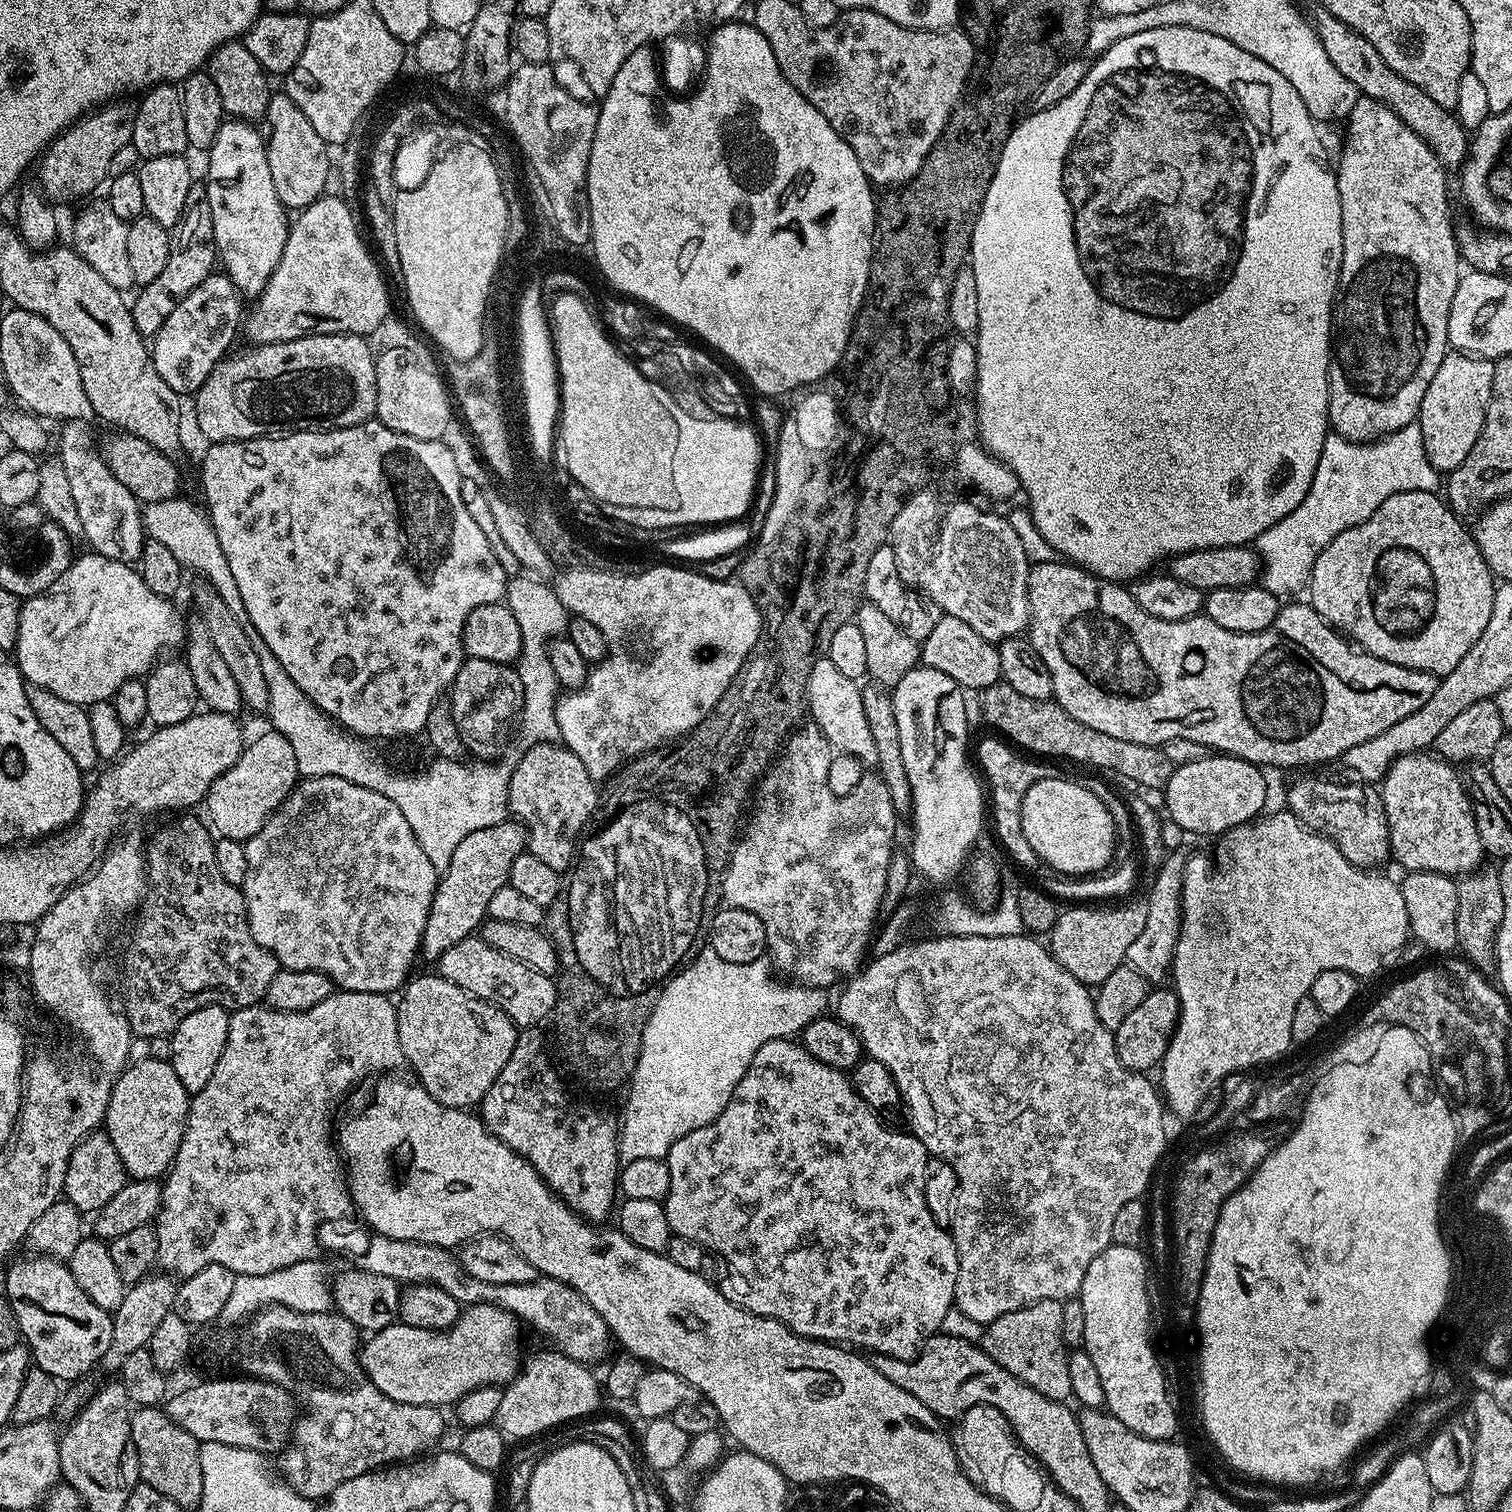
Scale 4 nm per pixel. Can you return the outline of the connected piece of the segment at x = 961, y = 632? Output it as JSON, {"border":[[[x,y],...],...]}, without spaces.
{"border":[[[941,615],[938,626],[920,644],[920,659],[923,667],[942,670],[949,678],[965,690],[983,690],[1001,683],[1000,649],[995,643],[982,634],[977,634],[967,622],[962,622],[953,616]]]}

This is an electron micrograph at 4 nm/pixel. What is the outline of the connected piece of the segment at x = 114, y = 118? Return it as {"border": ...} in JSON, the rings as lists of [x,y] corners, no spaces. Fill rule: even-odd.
{"border":[[[111,101],[80,117],[48,146],[40,163],[39,189],[50,200],[72,200],[92,193],[109,179],[111,159],[115,152],[131,143],[136,104]]]}

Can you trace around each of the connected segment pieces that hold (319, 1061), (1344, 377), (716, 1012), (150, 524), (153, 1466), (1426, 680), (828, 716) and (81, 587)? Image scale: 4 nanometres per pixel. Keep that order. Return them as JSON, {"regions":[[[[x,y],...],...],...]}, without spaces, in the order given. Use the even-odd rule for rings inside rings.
{"regions":[[[[333,990],[326,1002],[318,1002],[318,1006],[310,1006],[310,1010],[283,1012],[259,1003],[229,1015],[222,1058],[218,1058],[218,1066],[214,1066],[214,1075],[210,1077],[210,1082],[206,1082],[206,1086],[202,1086],[202,1090],[198,1090],[191,1097],[188,1105],[188,1125],[182,1134],[178,1154],[162,1180],[164,1193],[160,1203],[160,1215],[156,1217],[154,1227],[158,1238],[156,1262],[165,1273],[183,1278],[198,1274],[198,1270],[206,1266],[217,1264],[226,1266],[226,1270],[235,1272],[237,1276],[270,1274],[274,1270],[289,1268],[303,1260],[317,1259],[321,1246],[316,1235],[322,1222],[343,1220],[353,1215],[354,1203],[348,1190],[346,1164],[342,1159],[341,1149],[335,1143],[332,1145],[332,1115],[335,1114],[336,1107],[343,1102],[344,1095],[355,1084],[362,1083],[367,1076],[392,1074],[400,1070],[400,1067],[405,1067],[402,1042],[398,1042],[396,1004],[388,1000],[391,999],[383,992]]],[[[1360,98],[1346,115],[1346,122],[1348,133],[1344,136],[1340,165],[1337,163],[1334,168],[1338,198],[1342,206],[1342,266],[1334,305],[1334,343],[1330,348],[1328,362],[1328,422],[1335,435],[1347,440],[1367,442],[1402,430],[1402,426],[1413,423],[1419,417],[1422,398],[1426,398],[1426,390],[1434,379],[1434,374],[1438,374],[1442,358],[1450,351],[1448,319],[1450,302],[1454,302],[1454,290],[1458,290],[1462,275],[1462,248],[1461,245],[1456,245],[1452,216],[1448,213],[1448,180],[1444,177],[1446,169],[1434,150],[1430,150],[1430,146],[1426,146],[1426,142],[1422,142],[1422,138],[1414,134],[1414,130],[1410,130],[1410,126],[1406,126],[1398,114],[1394,114],[1394,110],[1377,100]]],[[[708,946],[705,947],[704,951],[698,953],[695,962],[690,967],[682,969],[676,977],[669,980],[644,1027],[644,1041],[640,1047],[640,1057],[636,1063],[630,1087],[627,1089],[627,1092],[629,1092],[628,1101],[624,1104],[624,1117],[621,1115],[618,1120],[620,1158],[624,1164],[635,1162],[640,1158],[665,1159],[670,1146],[674,1146],[674,1142],[678,1142],[678,1138],[686,1138],[686,1134],[690,1134],[690,1130],[702,1130],[702,1126],[714,1122],[714,1118],[718,1118],[718,1114],[722,1114],[722,1110],[726,1110],[738,1082],[742,1082],[750,1062],[754,1062],[754,1054],[758,1054],[758,1050],[762,1050],[762,1046],[766,1046],[766,1042],[795,1037],[797,1034],[803,1033],[804,1027],[811,1020],[817,1020],[819,1016],[823,1016],[829,1011],[830,996],[828,1000],[829,993],[825,989],[809,988],[795,982],[783,984],[780,980],[772,980],[772,972],[774,973],[773,965],[768,962],[757,962],[755,964],[726,962],[726,958],[718,958],[714,949]]],[[[177,498],[147,505],[147,535],[153,540],[163,542],[189,573],[197,572],[198,575],[205,576],[208,579],[205,580],[207,587],[215,590],[218,598],[226,602],[226,606],[230,608],[230,614],[234,614],[238,622],[247,625],[246,606],[242,606],[242,593],[238,591],[238,586],[234,582],[234,574],[230,574],[230,562],[226,562],[226,554],[222,554],[218,534],[214,534],[214,526],[208,518],[207,511],[199,503],[197,504]]],[[[163,1407],[141,1408],[132,1412],[130,1434],[134,1438],[134,1450],[138,1454],[140,1478],[158,1494],[170,1498],[181,1510],[199,1509],[202,1502],[202,1462],[201,1443],[195,1440],[182,1426],[169,1417]]],[[[1055,558],[1033,563],[1029,567],[1026,636],[1032,641],[1038,658],[1046,662],[1046,670],[1050,670],[1055,703],[1060,704],[1062,710],[1070,714],[1070,718],[1078,718],[1082,726],[1090,726],[1090,730],[1102,730],[1102,734],[1122,738],[1122,742],[1139,744],[1162,746],[1174,738],[1190,738],[1190,742],[1202,742],[1209,750],[1215,750],[1225,756],[1236,756],[1239,760],[1263,766],[1265,769],[1300,768],[1303,764],[1324,764],[1327,760],[1339,761],[1346,754],[1346,750],[1350,750],[1350,746],[1359,746],[1362,742],[1370,742],[1370,738],[1378,738],[1382,730],[1390,730],[1394,722],[1402,722],[1406,714],[1430,702],[1430,694],[1434,694],[1438,683],[1437,677],[1413,668],[1403,668],[1394,662],[1379,660],[1376,656],[1357,650],[1333,625],[1316,613],[1311,603],[1292,603],[1296,602],[1288,602],[1281,607],[1278,618],[1274,618],[1274,622],[1266,626],[1266,630],[1254,634],[1238,634],[1234,630],[1222,630],[1218,622],[1210,622],[1210,618],[1203,614],[1191,616],[1182,622],[1166,622],[1146,614],[1146,610],[1142,610],[1142,606],[1134,602],[1131,591],[1123,583],[1097,579],[1080,565],[1061,562]]],[[[821,658],[814,662],[808,679],[808,695],[806,708],[812,712],[811,723],[819,728],[833,749],[841,748],[860,760],[865,760],[869,766],[875,765],[874,737],[870,735],[870,726],[866,723],[866,713],[862,710],[861,685],[857,681],[846,678],[840,673],[834,662]]],[[[97,552],[77,555],[60,577],[59,590],[27,597],[20,605],[14,659],[20,675],[31,687],[50,690],[66,702],[91,706],[111,700],[122,682],[147,677],[161,659],[160,648],[172,648],[186,636],[186,624],[176,613],[173,601],[154,594],[133,565],[123,564]]]]}

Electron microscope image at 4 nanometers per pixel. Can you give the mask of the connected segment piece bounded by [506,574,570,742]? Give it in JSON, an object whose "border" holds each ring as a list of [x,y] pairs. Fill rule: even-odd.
{"border":[[[517,574],[508,581],[506,603],[522,629],[522,654],[518,661],[518,671],[522,690],[524,691],[524,707],[519,713],[519,723],[524,723],[525,741],[552,742],[560,735],[556,721],[556,701],[561,691],[560,684],[554,678],[554,670],[548,657],[548,643],[563,637],[568,631],[570,613],[556,596],[553,587],[528,574]]]}

